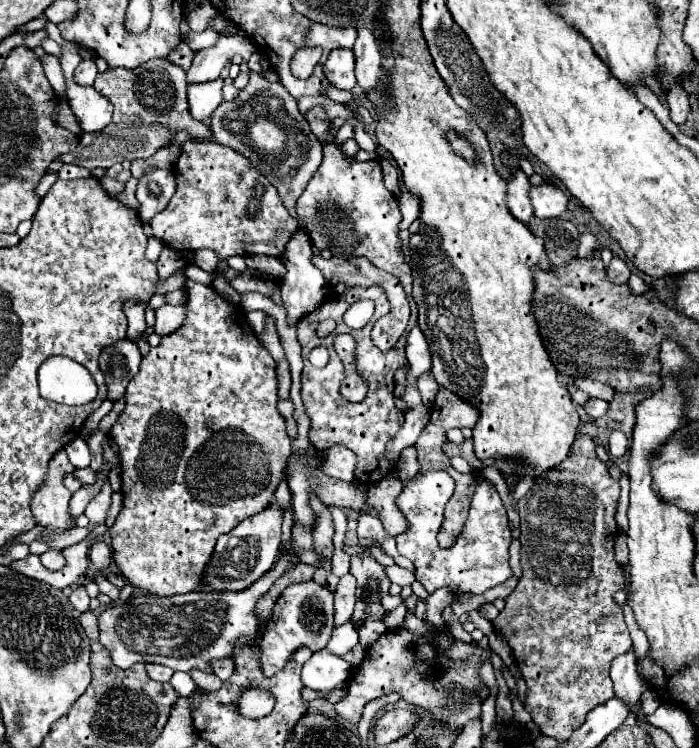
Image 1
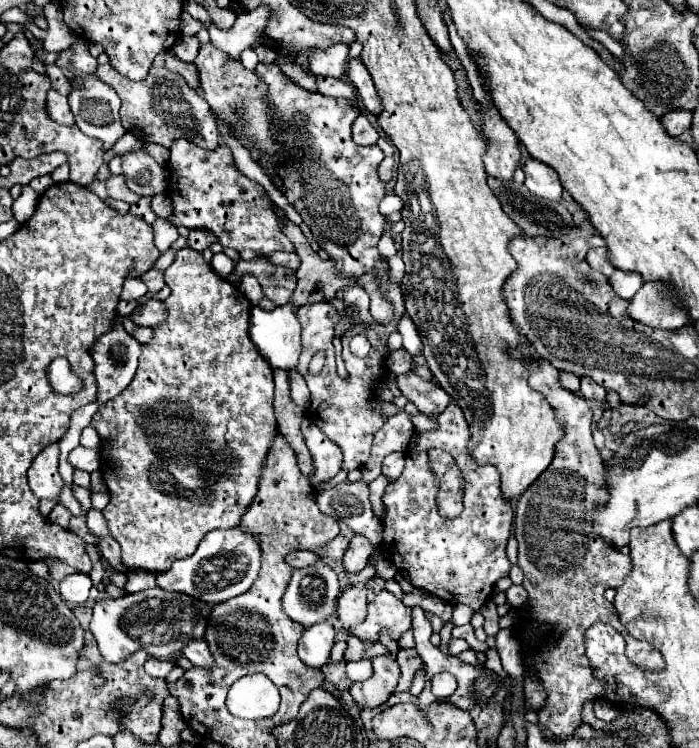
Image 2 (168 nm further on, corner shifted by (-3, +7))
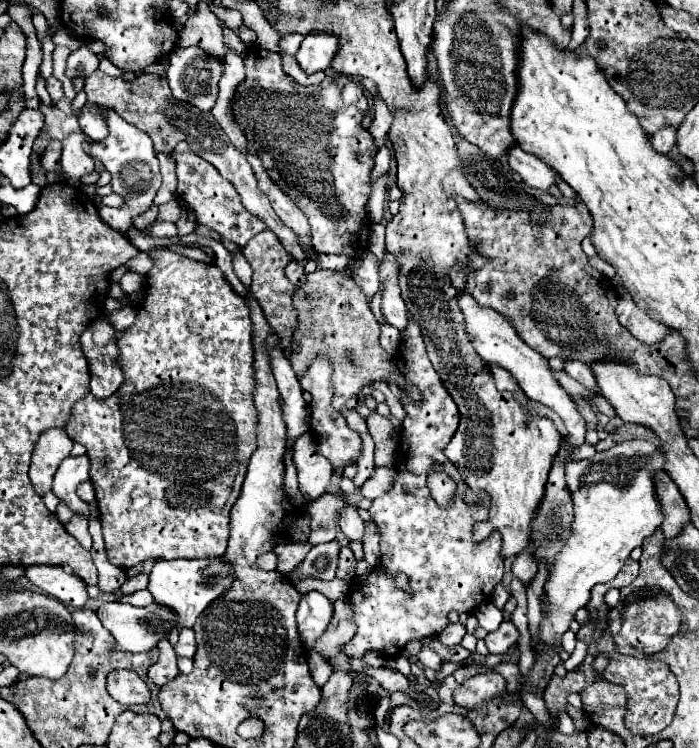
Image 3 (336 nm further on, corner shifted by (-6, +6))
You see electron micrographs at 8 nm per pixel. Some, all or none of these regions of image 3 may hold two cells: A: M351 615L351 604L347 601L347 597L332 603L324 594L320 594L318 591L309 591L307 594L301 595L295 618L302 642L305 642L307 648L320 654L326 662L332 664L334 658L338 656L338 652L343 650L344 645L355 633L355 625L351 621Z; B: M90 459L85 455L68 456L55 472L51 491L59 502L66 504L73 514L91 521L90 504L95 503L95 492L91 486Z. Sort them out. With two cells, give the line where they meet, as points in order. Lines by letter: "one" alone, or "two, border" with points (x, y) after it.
A: two, border (333, 603), (332, 615), (325, 630), (310, 647)
B: two, border (88, 481), (83, 481), (75, 492), (83, 501), (89, 504)

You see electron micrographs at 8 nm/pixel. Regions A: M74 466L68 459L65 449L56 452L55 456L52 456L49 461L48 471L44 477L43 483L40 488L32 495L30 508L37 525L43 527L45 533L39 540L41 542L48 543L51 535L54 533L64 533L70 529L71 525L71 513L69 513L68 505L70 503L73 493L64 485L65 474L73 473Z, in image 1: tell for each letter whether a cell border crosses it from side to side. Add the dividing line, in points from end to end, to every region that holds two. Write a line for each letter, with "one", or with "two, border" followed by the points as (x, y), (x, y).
A: one

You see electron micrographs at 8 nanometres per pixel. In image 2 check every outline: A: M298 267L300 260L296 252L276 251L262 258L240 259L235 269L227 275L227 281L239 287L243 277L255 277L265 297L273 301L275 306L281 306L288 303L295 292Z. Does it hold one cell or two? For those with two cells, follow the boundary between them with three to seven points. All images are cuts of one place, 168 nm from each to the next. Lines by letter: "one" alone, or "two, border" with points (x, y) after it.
A: two, border (265, 257), (273, 264), (295, 271)

